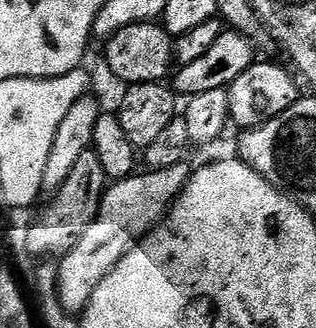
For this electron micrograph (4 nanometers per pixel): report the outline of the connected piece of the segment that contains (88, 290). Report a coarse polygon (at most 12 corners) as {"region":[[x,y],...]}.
{"region":[[192,167],[111,182],[57,264],[59,288],[93,295],[167,214]]}

